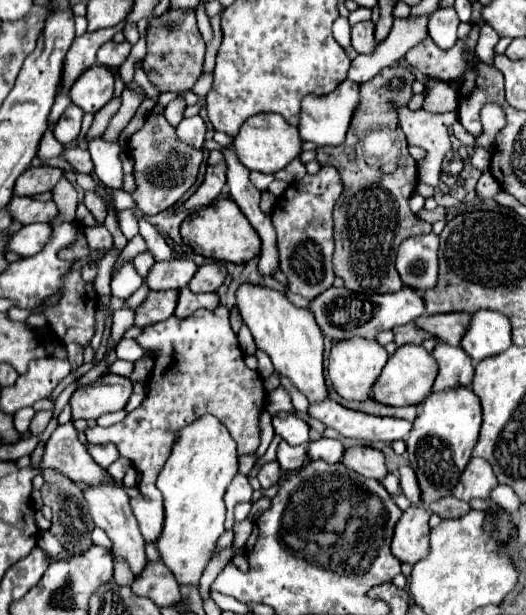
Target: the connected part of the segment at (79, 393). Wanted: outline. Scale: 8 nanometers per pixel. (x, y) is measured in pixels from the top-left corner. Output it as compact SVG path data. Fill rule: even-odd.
M103 374L93 384L79 386L69 404L73 420L95 420L101 414L123 410L133 394L133 382L123 376Z

